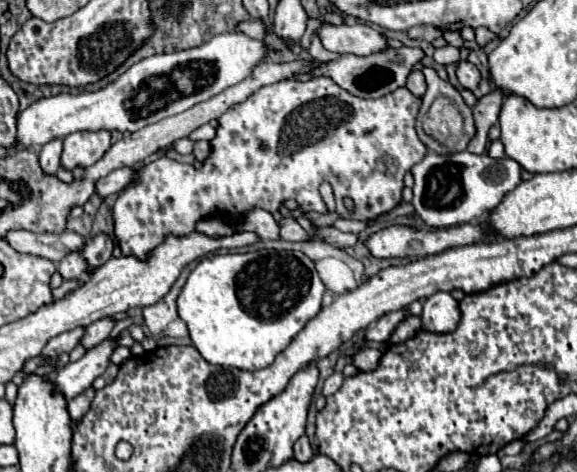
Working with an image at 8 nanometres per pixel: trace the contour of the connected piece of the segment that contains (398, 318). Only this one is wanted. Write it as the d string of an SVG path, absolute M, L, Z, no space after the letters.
M414 301L412 305L404 307L404 309L398 309L398 311L390 311L386 313L384 317L378 319L376 325L372 325L368 331L366 331L366 339L370 341L388 341L390 335L394 333L394 329L406 321L410 315L416 315L420 317L422 315L422 303L420 301Z

